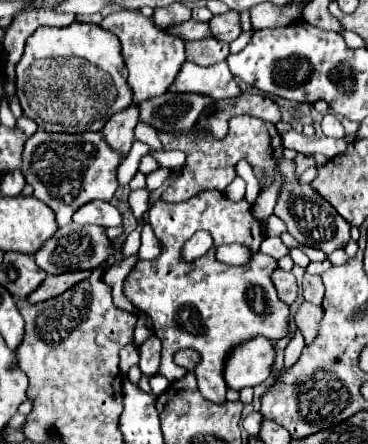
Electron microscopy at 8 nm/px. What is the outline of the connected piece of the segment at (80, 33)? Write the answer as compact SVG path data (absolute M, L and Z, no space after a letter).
M73 22L65 28L41 28L29 36L25 54L17 64L17 94L25 116L35 120L37 126L47 132L67 134L101 130L117 110L123 110L133 102L133 92L127 84L127 66L117 36L87 22Z

